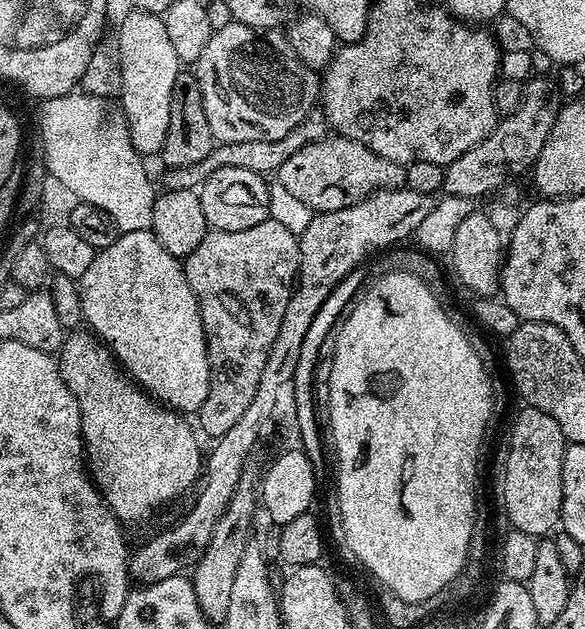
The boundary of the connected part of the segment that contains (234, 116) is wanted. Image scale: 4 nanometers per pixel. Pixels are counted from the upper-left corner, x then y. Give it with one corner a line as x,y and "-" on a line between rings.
233,22
222,26
222,30
212,33
210,42
206,42
206,50
202,50
194,65
194,75
202,90
206,122
210,124
213,137
225,144
274,142
274,138
282,138
288,131
294,130
294,126
313,111
318,100
318,80
312,77
315,76
313,69
296,59
291,51
275,48
260,36
263,35
257,29
248,28
245,24

